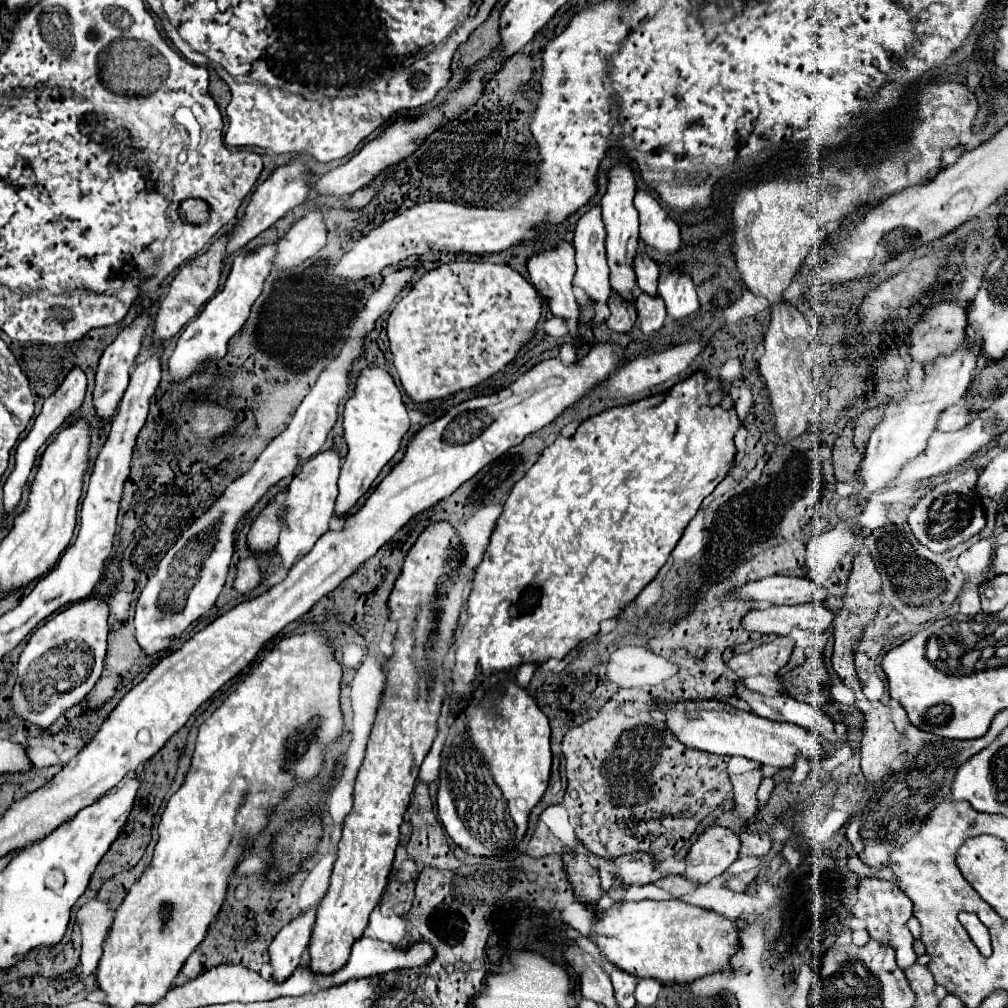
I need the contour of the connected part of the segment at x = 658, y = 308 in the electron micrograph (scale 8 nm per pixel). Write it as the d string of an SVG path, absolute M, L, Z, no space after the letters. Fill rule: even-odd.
M640 293L636 299L636 311L638 311L640 329L646 337L650 337L654 331L658 331L664 325L666 309L664 309L660 295Z

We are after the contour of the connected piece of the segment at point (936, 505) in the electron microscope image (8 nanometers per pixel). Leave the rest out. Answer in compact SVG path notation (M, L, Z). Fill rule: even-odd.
M968 469L964 473L958 473L952 479L946 479L944 483L930 489L910 511L908 525L914 533L914 537L926 545L932 551L948 551L956 547L958 543L968 541L972 535L980 533L980 529L986 525L984 517L984 505L976 491L976 479L978 471Z

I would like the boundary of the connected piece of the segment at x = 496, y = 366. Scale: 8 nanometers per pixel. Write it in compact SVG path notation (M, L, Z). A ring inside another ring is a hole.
M450 261L426 271L394 305L388 339L402 387L414 403L468 389L498 373L532 337L542 299L508 265Z

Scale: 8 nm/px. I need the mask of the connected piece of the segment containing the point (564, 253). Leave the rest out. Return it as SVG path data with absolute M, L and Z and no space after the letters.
M558 239L554 247L550 249L542 249L538 253L534 253L528 261L526 261L526 269L530 273L530 281L532 285L538 289L538 293L546 299L552 315L556 317L566 317L570 321L570 335L578 337L578 303L574 299L572 293L572 277L576 273L576 265L574 265L574 249L566 239Z

